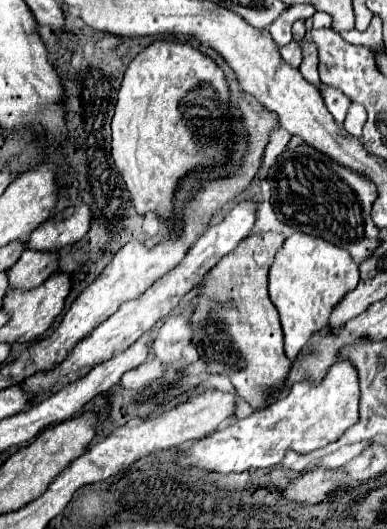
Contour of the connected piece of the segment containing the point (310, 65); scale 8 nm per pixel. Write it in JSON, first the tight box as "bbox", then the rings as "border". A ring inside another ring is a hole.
{"bbox":[296,38,320,86],"border":[[[300,38],[296,42],[302,42],[302,64],[300,64],[300,72],[302,76],[312,82],[314,86],[320,86],[320,77],[318,72],[318,50],[314,46],[314,42],[306,42],[306,38]]]}

